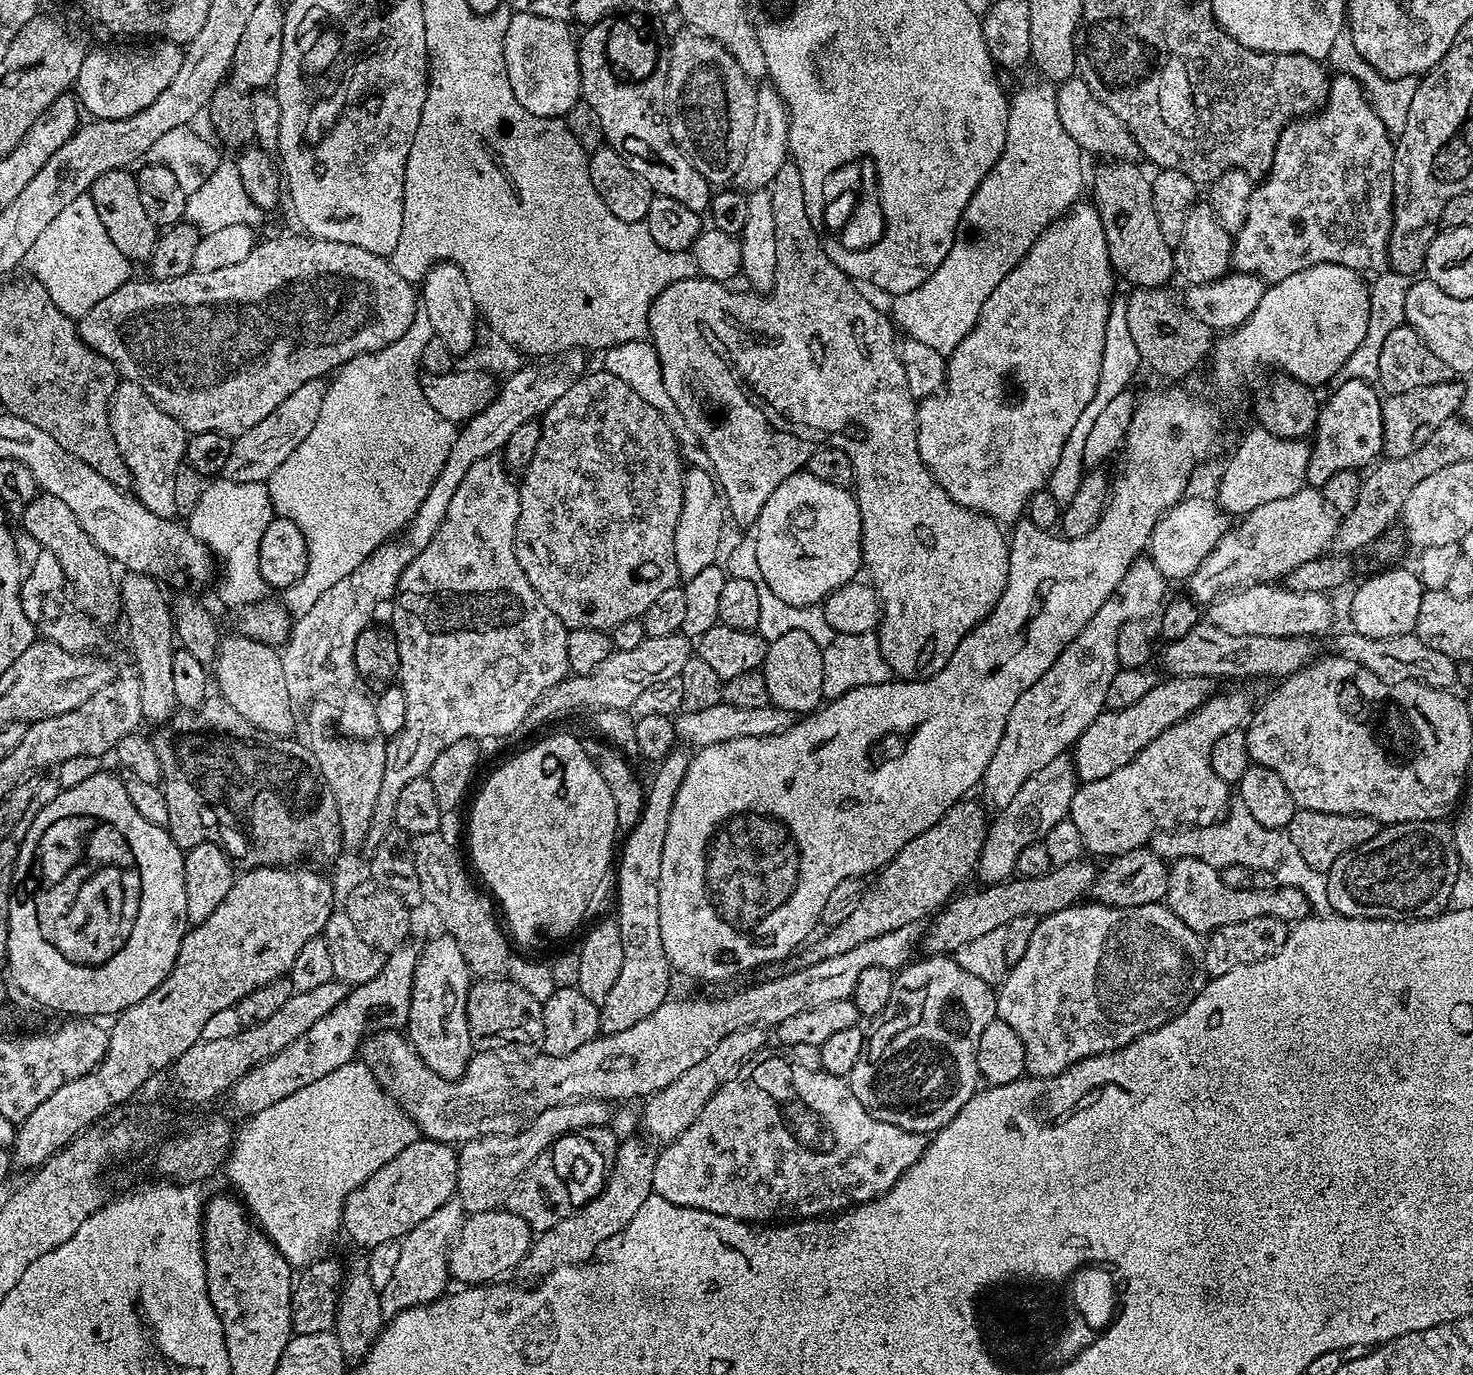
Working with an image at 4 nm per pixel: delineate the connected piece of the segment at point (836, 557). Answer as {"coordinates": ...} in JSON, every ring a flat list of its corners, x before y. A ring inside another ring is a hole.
{"coordinates":[[801,470,786,478,786,482,782,482,782,486,778,486,778,490,774,490,774,494,770,494,768,499,766,499,765,505,762,506,760,516,757,517,754,523,754,530,756,530,754,539,758,546,758,567,762,569,762,578,766,578,766,586,770,586,770,590,774,590,774,594,778,594,778,598,782,598,784,602,790,602,791,605,802,606,803,608,819,605,836,588,855,581,858,576,856,571,861,571,864,559,864,551,862,550,862,518,860,517,860,508,856,504,855,495,848,488,839,488,836,485,831,485,830,482,824,482,807,470]]}

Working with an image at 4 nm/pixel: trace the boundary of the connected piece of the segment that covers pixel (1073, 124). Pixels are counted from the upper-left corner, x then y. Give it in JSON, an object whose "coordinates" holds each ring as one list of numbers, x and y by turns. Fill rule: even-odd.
{"coordinates":[[1079,74,1071,76,1069,80,1063,81,1056,88,1056,101,1058,102,1058,118,1062,118,1062,126,1065,127,1066,134,1074,138,1081,153,1093,152,1094,155,1104,156,1100,158,1107,158,1112,162,1118,160,1136,162,1141,159,1142,153,1138,142,1134,142,1130,130,1126,130,1122,118,1118,118,1118,114,1110,110,1110,106,1098,102,1098,98,1090,94,1090,86,1082,82]]}

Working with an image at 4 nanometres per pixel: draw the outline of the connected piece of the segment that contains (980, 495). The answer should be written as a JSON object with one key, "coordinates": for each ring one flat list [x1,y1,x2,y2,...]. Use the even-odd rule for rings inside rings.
{"coordinates":[[1077,202,1064,213,1060,219,1048,225,1044,232,1030,246,1030,250,1023,256,1016,267,998,282,998,286,986,298,982,310,978,314,978,322,972,327,972,332,962,338,962,342,947,357,948,374,946,387,942,394,928,396,919,401,916,409,916,433,918,434,918,454,922,462,930,470,930,474,958,502,958,506,966,506,975,512,981,512,992,520,1004,526,1011,526,1025,515,1028,499,1041,491,1047,485,1054,466,1058,466,1058,457,1062,455,1062,446,1066,446,1066,438,1070,438,1070,430,1078,422,1082,410,1090,406,1098,386,1098,374,1102,374,1102,352,1106,346,1106,324,1114,303,1112,291,1118,285,1117,277,1112,270,1110,254,1106,246,1106,234,1102,230,1102,218,1098,214,1096,205,1091,202],[1009,372,1018,383,1024,384,1020,388,1021,396,1017,404,1004,404,1004,375]]}

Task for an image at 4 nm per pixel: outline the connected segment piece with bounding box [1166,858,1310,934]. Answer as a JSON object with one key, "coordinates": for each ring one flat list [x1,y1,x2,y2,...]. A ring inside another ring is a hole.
{"coordinates":[[1182,858,1171,865,1166,903,1170,911,1190,926,1190,930,1201,934,1217,932,1222,926,1230,926,1234,922,1248,922,1250,918,1276,916,1285,922,1295,922,1307,920,1310,915,1308,899,1300,890,1281,887,1277,887,1275,892,1253,888,1231,889,1222,882,1219,868,1198,858]]}

